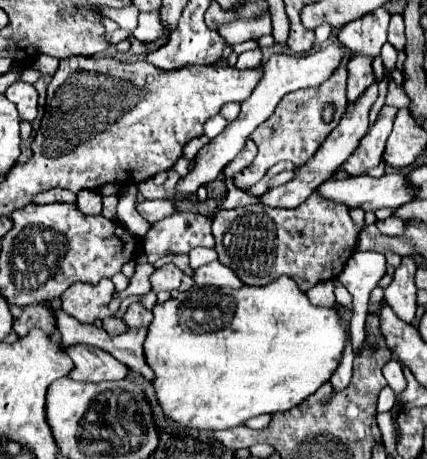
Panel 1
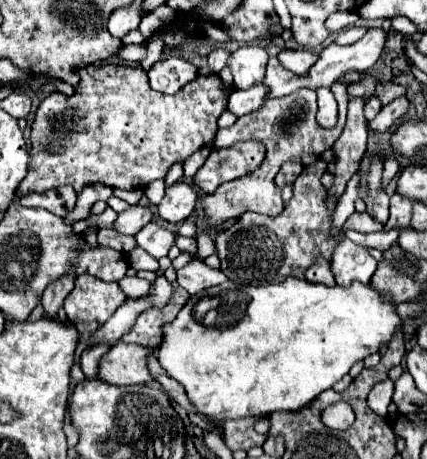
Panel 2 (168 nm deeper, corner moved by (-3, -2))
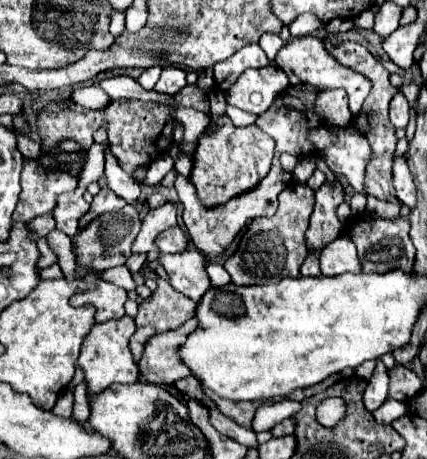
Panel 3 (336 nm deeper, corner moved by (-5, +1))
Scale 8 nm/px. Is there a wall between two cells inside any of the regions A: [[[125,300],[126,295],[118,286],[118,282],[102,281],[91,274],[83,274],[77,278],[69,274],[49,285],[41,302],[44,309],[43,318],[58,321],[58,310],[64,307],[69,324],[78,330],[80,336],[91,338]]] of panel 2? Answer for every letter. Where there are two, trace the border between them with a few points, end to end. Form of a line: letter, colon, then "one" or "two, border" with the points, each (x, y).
A: two, border (75, 278), (73, 287), (63, 299), (63, 306)

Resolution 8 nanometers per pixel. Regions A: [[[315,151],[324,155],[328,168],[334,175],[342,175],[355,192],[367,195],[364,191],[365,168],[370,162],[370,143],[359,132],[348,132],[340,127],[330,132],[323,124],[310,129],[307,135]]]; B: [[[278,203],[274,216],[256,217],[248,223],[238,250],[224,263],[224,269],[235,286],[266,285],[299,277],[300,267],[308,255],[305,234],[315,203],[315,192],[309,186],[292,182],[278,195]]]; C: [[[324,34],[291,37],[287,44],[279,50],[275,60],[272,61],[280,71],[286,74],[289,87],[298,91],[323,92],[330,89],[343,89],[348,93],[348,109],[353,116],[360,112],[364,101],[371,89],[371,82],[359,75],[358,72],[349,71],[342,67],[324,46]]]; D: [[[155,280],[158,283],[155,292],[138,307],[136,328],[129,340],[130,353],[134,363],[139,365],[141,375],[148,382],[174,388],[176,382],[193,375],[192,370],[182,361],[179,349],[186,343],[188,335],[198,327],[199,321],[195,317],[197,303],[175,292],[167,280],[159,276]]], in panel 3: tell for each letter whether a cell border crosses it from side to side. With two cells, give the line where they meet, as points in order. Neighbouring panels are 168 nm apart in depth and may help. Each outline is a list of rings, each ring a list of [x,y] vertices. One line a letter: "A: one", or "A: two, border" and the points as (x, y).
A: one
B: one
C: one
D: two, border (194, 317), (190, 317), (175, 329), (154, 335), (144, 345), (139, 364)

